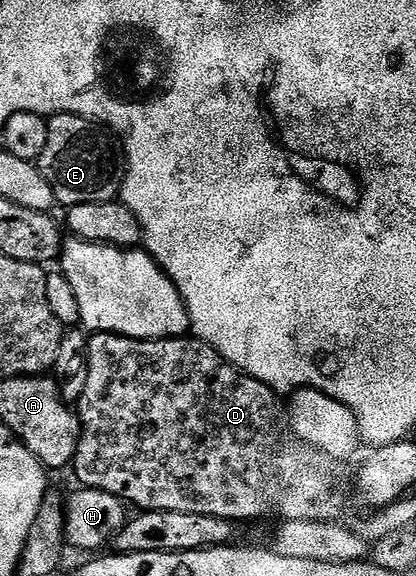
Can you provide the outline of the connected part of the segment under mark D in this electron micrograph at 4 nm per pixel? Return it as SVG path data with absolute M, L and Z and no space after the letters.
M105 331L93 334L88 340L88 372L86 373L86 390L82 392L82 397L78 404L78 414L80 416L80 440L76 449L76 455L70 464L71 470L76 470L77 484L80 487L89 487L90 489L102 489L102 493L114 493L114 497L123 499L125 504L131 505L140 511L173 511L174 513L198 513L199 515L209 515L210 517L218 517L219 519L231 519L239 521L239 519L272 519L271 521L326 521L331 523L339 520L343 516L344 511L348 508L350 502L350 492L354 487L354 479L348 475L347 462L330 457L326 453L322 453L318 449L314 449L310 445L306 445L292 431L292 426L288 420L288 409L285 400L281 398L277 392L271 387L265 385L262 381L258 381L254 377L250 377L245 371L240 371L231 363L224 362L224 358L212 348L208 343L203 343L195 337L177 337L174 339L131 339L125 335L111 335Z

